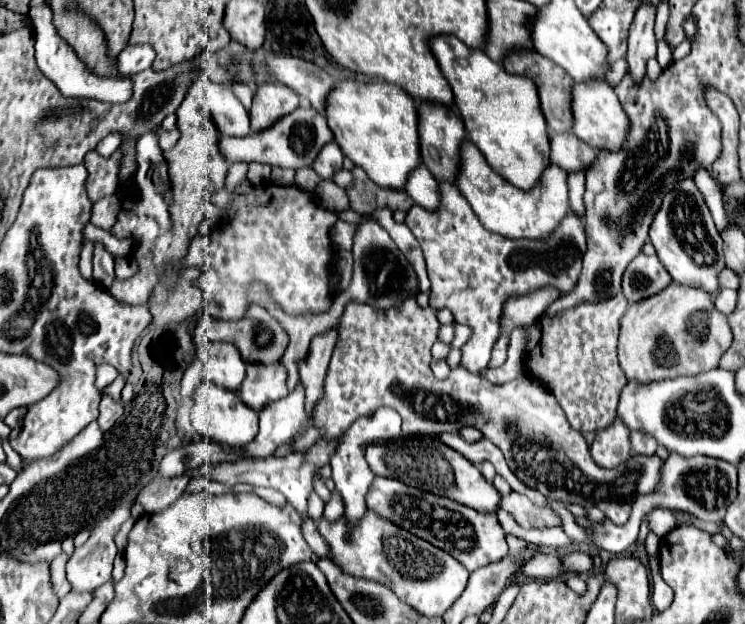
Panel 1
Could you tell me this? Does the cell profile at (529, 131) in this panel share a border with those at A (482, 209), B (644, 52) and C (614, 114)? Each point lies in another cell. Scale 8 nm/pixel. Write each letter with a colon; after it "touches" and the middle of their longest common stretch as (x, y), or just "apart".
A: touches (501, 175)
B: apart
C: apart

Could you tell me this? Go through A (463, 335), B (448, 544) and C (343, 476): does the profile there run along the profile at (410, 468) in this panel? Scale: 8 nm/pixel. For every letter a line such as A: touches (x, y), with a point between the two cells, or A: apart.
A: apart
B: touches (436, 494)
C: touches (369, 444)

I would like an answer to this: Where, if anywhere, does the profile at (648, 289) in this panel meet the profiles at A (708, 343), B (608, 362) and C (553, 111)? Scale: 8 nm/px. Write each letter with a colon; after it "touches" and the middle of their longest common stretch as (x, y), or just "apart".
A: touches (652, 295)
B: touches (626, 297)
C: apart

